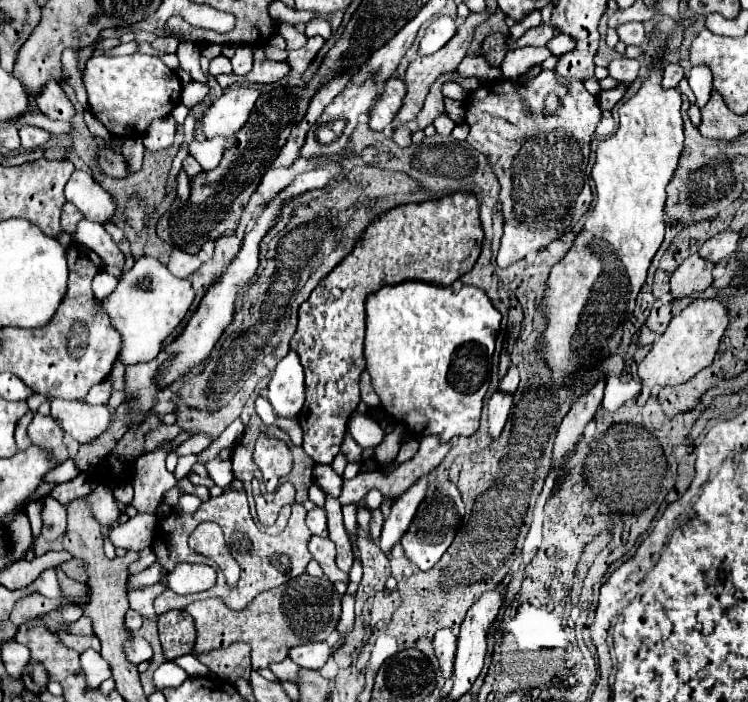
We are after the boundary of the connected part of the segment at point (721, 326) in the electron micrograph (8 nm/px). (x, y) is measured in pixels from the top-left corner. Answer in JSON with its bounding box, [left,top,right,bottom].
[637,297,729,405]

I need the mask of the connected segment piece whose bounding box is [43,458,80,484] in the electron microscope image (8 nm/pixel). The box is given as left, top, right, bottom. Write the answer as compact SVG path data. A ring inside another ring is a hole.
M69 458L63 464L47 473L43 480L49 483L60 484L75 478L79 474L80 472L75 466L73 459Z

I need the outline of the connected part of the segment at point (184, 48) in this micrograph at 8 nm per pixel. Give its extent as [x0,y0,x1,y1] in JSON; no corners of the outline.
[177,41,209,85]

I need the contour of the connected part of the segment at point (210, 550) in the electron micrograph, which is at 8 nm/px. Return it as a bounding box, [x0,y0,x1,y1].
[189,523,240,588]

